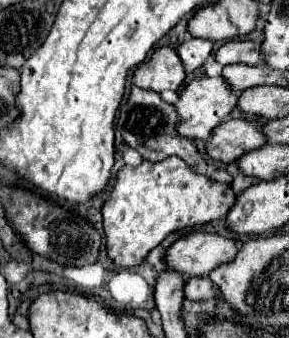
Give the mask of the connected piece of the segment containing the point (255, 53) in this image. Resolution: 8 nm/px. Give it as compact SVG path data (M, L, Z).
M227 41L217 49L213 59L221 65L229 63L245 63L245 65L261 65L261 45L253 41Z

